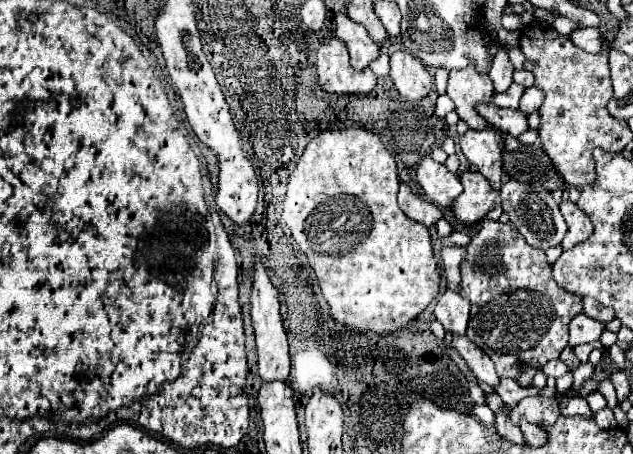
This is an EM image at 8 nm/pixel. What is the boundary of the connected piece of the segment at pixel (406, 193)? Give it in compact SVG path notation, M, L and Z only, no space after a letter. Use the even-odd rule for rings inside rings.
M400 183L398 205L410 219L414 219L414 221L418 221L418 223L422 223L426 227L436 225L436 221L442 217L440 207L420 199L420 195L414 193L414 189L410 185L406 185L406 183Z

